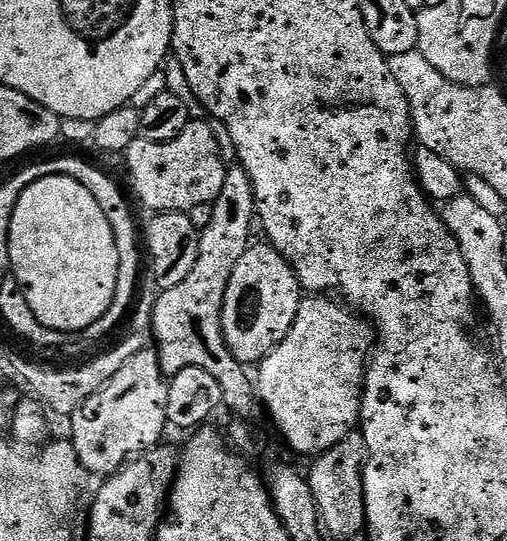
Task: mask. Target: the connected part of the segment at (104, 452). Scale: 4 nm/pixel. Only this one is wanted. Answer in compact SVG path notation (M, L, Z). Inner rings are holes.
M155 350L139 352L116 370L116 374L107 385L99 392L93 394L87 401L81 404L69 417L71 423L71 437L69 443L75 450L75 456L79 459L79 467L84 473L92 472L98 478L112 476L118 472L133 454L148 452L156 447L163 436L163 431L168 431L167 423L167 386L168 377L163 375L159 365L159 353Z

